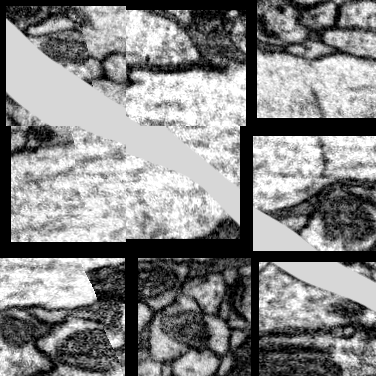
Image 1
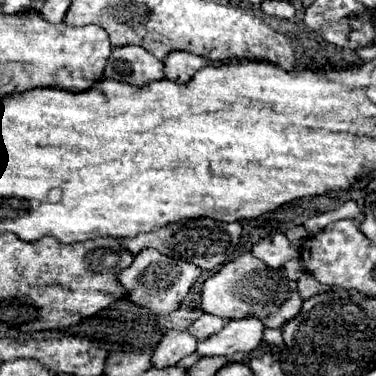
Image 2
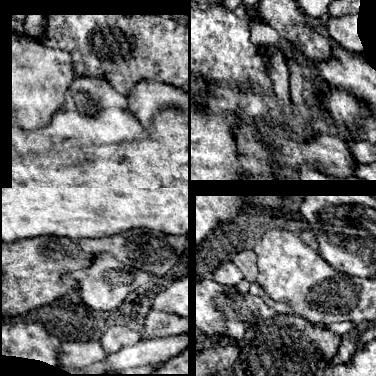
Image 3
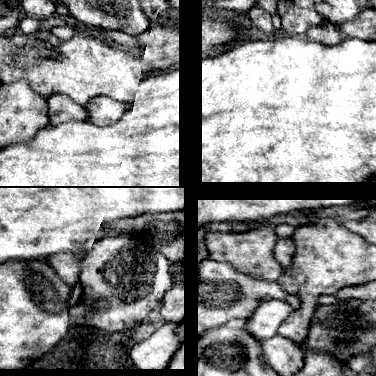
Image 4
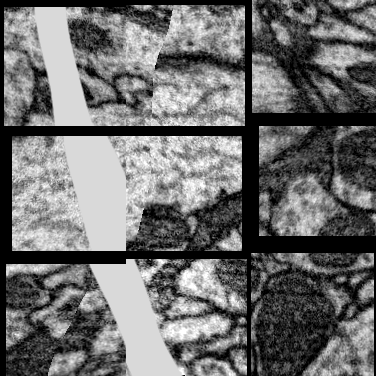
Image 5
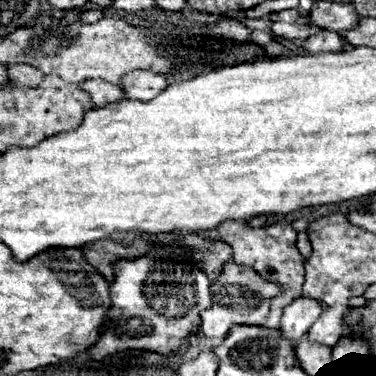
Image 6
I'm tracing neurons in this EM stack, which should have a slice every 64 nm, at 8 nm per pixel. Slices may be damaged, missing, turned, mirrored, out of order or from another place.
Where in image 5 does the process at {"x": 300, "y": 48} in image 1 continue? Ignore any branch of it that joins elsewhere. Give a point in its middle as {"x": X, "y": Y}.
{"x": 331, "y": 29}

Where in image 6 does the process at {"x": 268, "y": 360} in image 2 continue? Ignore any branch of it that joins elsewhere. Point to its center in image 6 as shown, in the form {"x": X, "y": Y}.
{"x": 315, "y": 358}

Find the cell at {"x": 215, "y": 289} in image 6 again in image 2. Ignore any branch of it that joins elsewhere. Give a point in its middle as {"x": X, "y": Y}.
{"x": 246, "y": 289}

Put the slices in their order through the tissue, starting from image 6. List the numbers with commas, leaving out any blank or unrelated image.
6, 4, 1, 2, 5, 3

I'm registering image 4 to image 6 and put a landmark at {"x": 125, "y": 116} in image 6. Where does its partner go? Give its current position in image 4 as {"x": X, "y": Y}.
{"x": 79, "y": 138}

